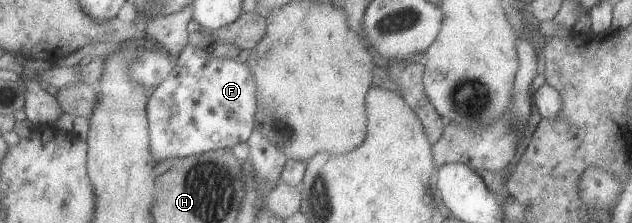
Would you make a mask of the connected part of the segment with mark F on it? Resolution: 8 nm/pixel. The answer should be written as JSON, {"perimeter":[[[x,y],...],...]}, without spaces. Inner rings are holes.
{"perimeter":[[[189,43],[187,48],[183,51],[183,54],[180,56],[172,75],[152,94],[149,99],[148,111],[150,112],[150,127],[152,132],[154,159],[158,164],[165,159],[188,157],[219,149],[233,149],[237,145],[243,145],[249,142],[253,133],[258,129],[257,112],[259,112],[259,97],[256,75],[252,73],[249,64],[239,60],[238,57],[233,59],[215,58],[215,56],[213,56],[213,54],[208,50]]]}

